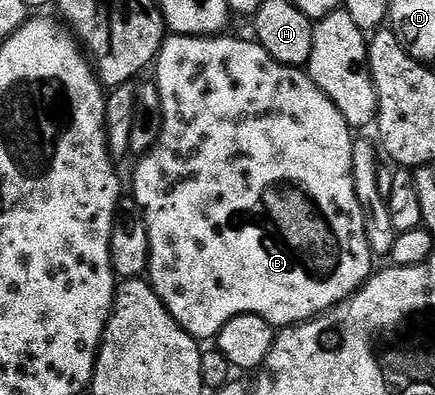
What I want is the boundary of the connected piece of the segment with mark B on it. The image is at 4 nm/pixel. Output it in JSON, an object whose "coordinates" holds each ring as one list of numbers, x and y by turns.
{"coordinates":[[177,34,167,35,162,42,162,48,158,52,156,61,156,69,158,68,158,80,156,79,156,87,160,94,160,106,162,107,162,133,160,138,155,142,154,149,146,153,137,161,138,169,134,172,134,200,139,204,141,215,146,217,146,225,148,226,148,242,150,243,150,266,148,269,148,283,154,292,164,302,164,306,172,314,172,318,181,326,190,336,199,342,205,340,213,341,217,337,226,323,237,316,259,316,264,318,268,323,275,326,293,326,296,324,304,324,307,320,312,320,322,313,330,311,336,304,353,296,372,275,372,267,370,268,370,260,372,261,372,253,370,243,366,237,364,230,364,218,360,202,356,198,356,190,354,189,354,142,355,137,352,135,350,123,344,118,344,114,340,114,340,110,336,110,336,106,329,100,320,90,320,86,316,86,316,82,310,76,309,71,302,68,289,68,286,64,276,62,276,58,272,58,268,54,268,50,264,50,262,45,250,40,237,40,231,34,219,34,217,36,179,36]]}

